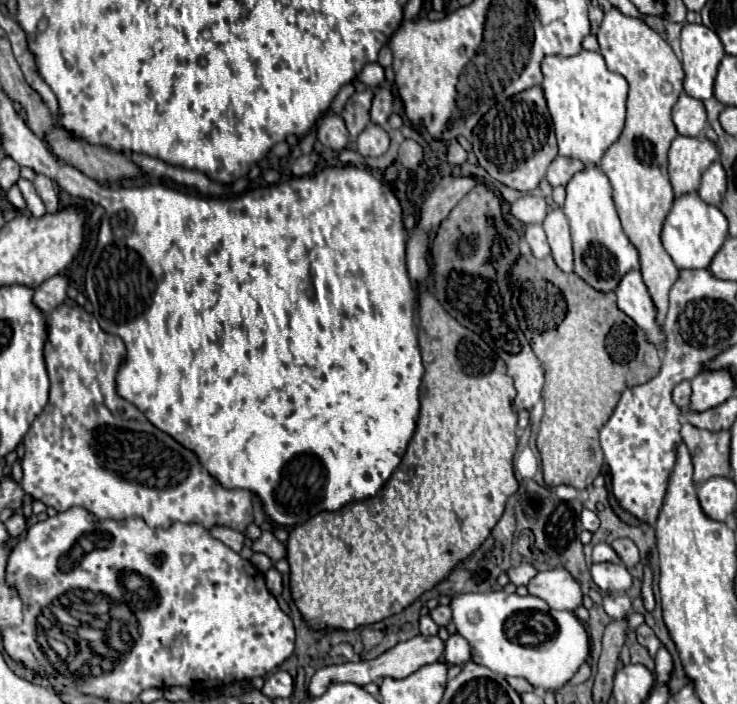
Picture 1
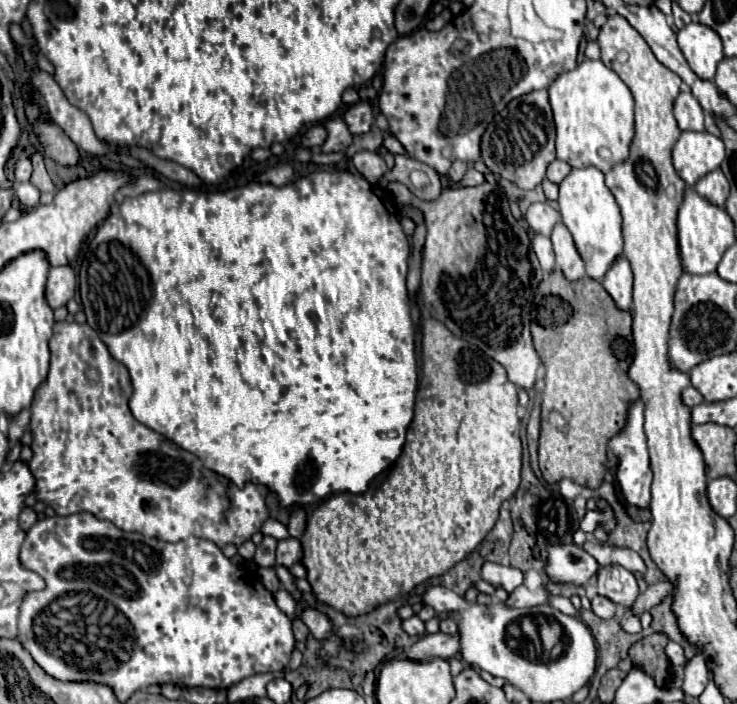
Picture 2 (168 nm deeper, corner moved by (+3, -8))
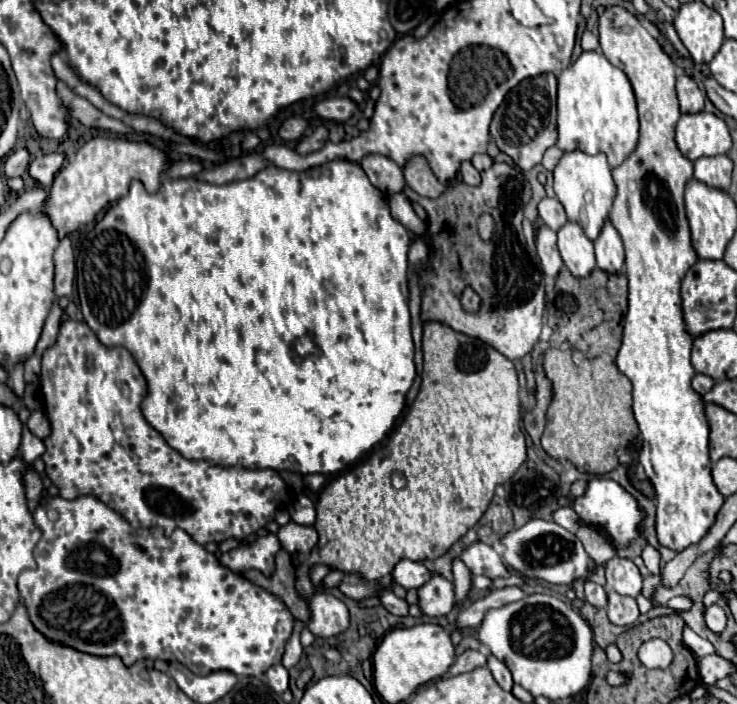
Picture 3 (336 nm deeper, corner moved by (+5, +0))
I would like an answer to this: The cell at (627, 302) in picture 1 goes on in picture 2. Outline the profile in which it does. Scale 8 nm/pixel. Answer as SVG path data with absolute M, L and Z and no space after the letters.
M617 256L607 274L601 280L603 288L613 296L621 310L631 308L631 290L633 290L633 274L625 256Z

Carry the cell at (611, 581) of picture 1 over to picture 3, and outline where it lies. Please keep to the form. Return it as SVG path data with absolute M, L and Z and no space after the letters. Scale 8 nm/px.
M619 556L611 558L605 564L605 578L607 578L607 588L623 596L635 598L643 586L643 578L637 566L631 560L619 558Z

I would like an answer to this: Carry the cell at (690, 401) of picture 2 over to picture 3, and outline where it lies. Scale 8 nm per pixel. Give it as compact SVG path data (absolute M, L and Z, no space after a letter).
M695 374L695 376L693 376L693 380L691 380L693 390L695 390L697 394L701 394L701 396L703 396L705 392L709 392L713 384L715 384L715 382L713 382L709 376L705 376L705 374Z

